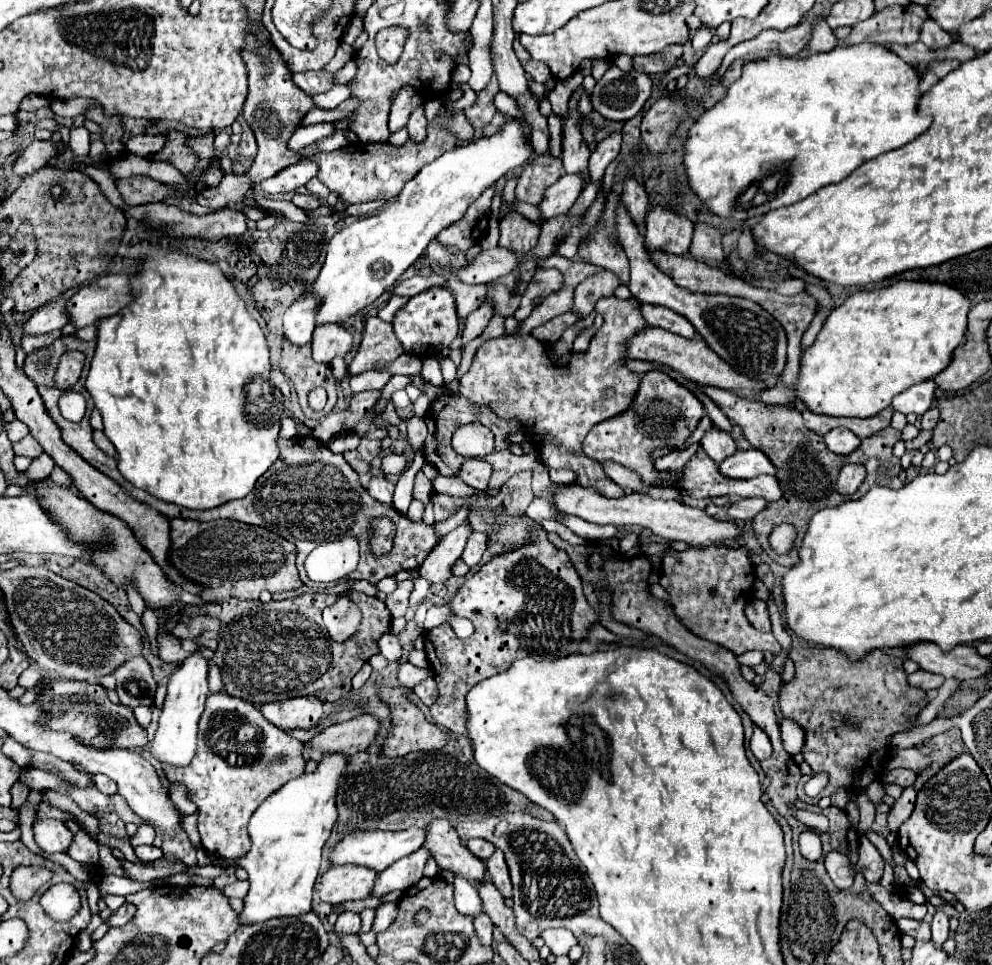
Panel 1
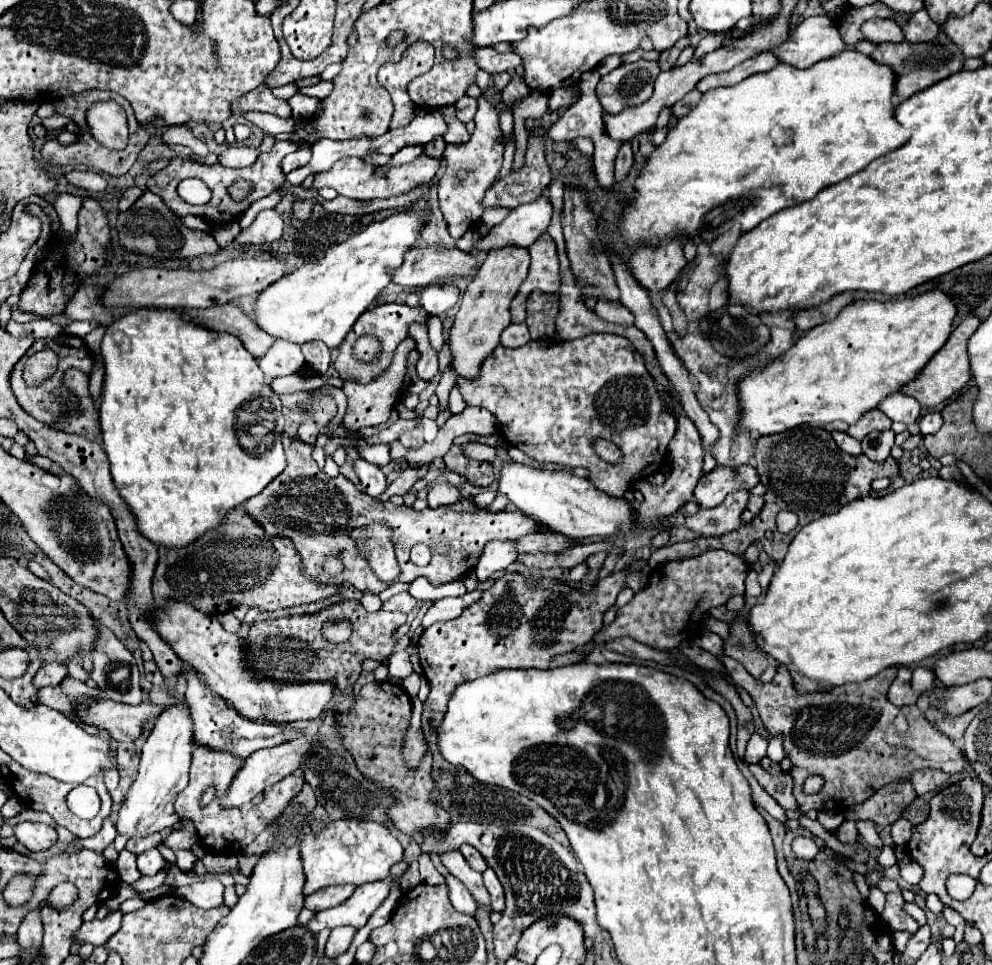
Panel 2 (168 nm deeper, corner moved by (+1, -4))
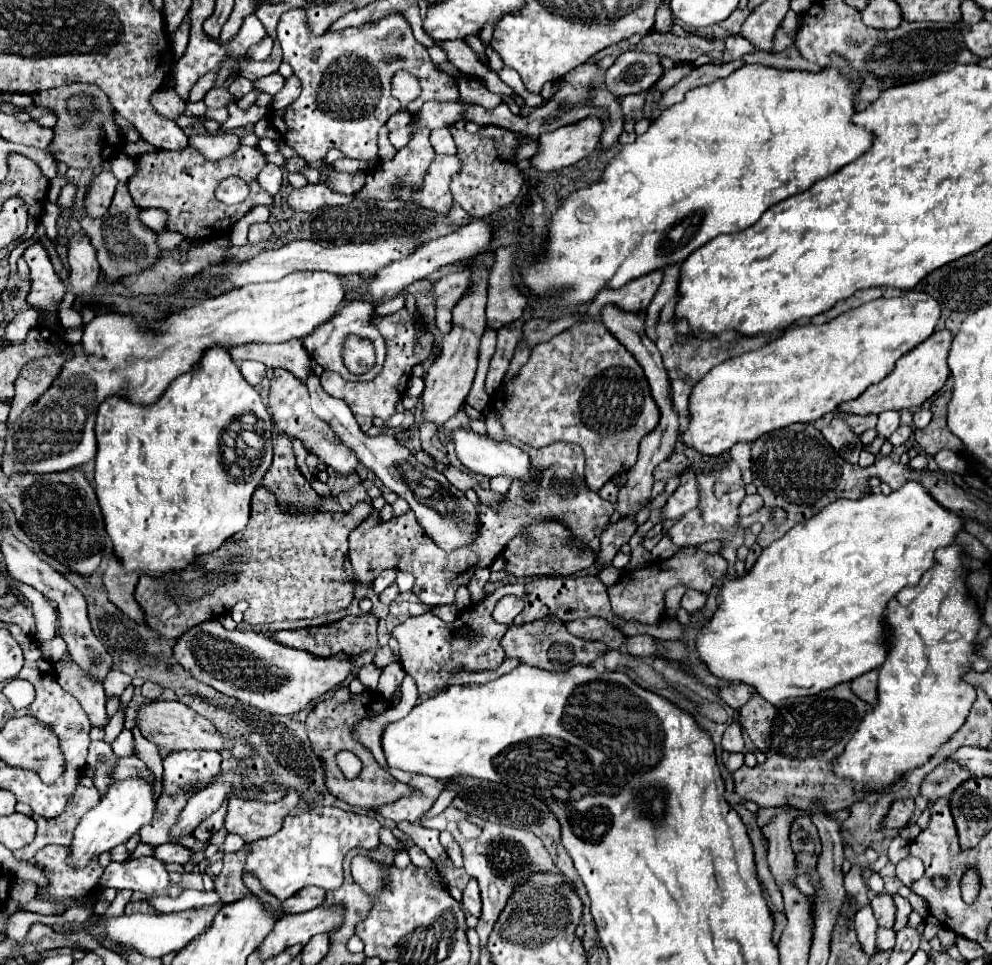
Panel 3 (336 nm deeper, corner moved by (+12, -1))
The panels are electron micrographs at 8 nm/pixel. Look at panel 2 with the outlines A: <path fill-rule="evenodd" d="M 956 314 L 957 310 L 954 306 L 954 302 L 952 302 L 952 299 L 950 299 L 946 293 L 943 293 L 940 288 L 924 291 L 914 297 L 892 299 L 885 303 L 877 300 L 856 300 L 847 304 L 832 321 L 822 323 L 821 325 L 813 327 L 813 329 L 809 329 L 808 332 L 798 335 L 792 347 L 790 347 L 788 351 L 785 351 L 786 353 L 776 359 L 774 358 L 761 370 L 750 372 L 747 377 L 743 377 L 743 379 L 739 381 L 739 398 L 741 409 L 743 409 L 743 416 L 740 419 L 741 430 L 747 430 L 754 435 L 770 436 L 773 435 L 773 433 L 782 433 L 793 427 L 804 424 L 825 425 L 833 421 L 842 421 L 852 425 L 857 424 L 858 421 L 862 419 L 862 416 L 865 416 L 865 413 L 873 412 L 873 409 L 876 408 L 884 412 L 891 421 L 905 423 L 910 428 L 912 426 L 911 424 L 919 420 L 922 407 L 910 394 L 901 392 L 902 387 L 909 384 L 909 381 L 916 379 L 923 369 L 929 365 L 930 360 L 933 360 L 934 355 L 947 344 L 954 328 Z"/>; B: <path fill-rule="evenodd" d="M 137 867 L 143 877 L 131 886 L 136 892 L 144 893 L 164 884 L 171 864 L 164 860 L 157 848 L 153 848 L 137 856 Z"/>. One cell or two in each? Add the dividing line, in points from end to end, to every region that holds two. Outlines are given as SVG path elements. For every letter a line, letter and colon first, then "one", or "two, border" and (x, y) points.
A: two, border (900, 392), (893, 392), (876, 407)
B: two, border (167, 862), (154, 874), (143, 875)

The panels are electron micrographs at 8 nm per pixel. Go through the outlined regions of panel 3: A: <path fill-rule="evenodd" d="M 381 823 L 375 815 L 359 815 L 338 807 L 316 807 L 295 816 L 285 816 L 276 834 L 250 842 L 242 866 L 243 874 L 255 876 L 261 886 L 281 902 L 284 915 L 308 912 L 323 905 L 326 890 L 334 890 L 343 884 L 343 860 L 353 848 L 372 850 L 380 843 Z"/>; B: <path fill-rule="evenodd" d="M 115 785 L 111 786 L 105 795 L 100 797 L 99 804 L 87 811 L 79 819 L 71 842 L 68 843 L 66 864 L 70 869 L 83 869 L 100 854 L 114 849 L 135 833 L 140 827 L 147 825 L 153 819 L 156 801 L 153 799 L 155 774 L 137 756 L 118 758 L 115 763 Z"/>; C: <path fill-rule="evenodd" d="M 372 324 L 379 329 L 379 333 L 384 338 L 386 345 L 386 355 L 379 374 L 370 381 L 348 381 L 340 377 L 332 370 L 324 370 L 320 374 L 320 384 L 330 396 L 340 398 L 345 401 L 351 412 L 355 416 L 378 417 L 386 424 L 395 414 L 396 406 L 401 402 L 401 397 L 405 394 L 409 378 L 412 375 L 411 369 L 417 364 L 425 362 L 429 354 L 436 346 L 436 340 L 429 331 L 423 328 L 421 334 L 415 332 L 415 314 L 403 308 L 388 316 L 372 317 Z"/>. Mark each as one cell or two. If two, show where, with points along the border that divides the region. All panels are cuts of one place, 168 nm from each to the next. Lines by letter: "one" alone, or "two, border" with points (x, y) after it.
A: two, border (325, 890), (316, 885), (303, 886), (281, 903)
B: two, border (116, 781), (127, 777), (140, 777), (153, 782)
C: one

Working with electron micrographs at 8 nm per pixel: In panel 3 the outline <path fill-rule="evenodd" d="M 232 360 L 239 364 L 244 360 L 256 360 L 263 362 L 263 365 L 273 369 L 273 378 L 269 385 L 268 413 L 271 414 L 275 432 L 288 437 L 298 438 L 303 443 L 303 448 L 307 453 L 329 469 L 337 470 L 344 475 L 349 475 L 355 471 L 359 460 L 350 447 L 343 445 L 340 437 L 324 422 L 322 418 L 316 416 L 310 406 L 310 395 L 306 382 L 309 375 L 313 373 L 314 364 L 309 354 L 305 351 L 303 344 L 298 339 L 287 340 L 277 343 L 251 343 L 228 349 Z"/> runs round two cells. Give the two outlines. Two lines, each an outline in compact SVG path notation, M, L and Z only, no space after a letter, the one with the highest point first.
M298 339L277 343L251 343L228 349L232 360L239 364L244 360L256 360L263 362L269 369L287 370L306 384L309 375L313 373L314 364L303 344Z
M275 369L269 385L271 390L269 390L268 396L268 413L272 416L275 432L301 440L307 453L315 456L320 463L326 464L329 469L337 470L344 475L349 475L356 470L355 467L359 460L353 450L343 445L329 423L324 422L322 418L313 413L306 384L302 384L287 370Z

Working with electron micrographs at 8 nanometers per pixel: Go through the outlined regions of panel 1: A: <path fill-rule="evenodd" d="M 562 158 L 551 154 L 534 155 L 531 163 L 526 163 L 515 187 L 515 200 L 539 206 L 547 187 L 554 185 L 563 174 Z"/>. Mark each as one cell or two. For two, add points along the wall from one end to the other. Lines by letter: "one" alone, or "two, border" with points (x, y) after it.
A: one

